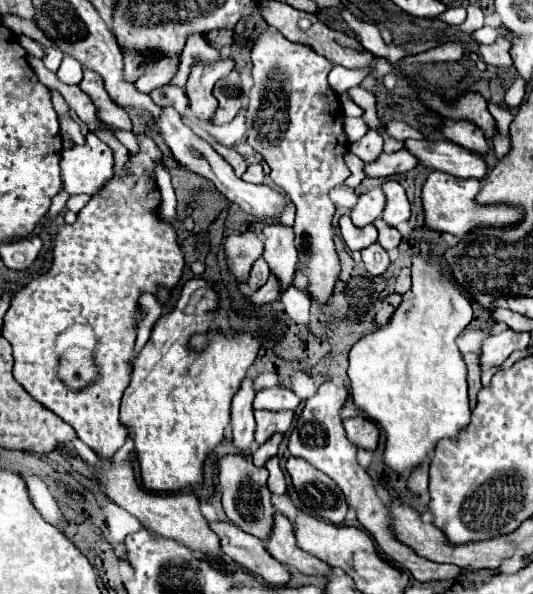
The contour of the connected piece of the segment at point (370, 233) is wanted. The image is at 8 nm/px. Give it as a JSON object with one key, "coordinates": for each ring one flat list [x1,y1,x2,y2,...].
{"coordinates":[[350,216,340,218,340,232,342,232,342,238,344,238,344,242,348,244,350,250,364,250,370,244,374,244,376,238,378,238,378,230,376,230,374,224,358,228,358,226,352,224]]}

